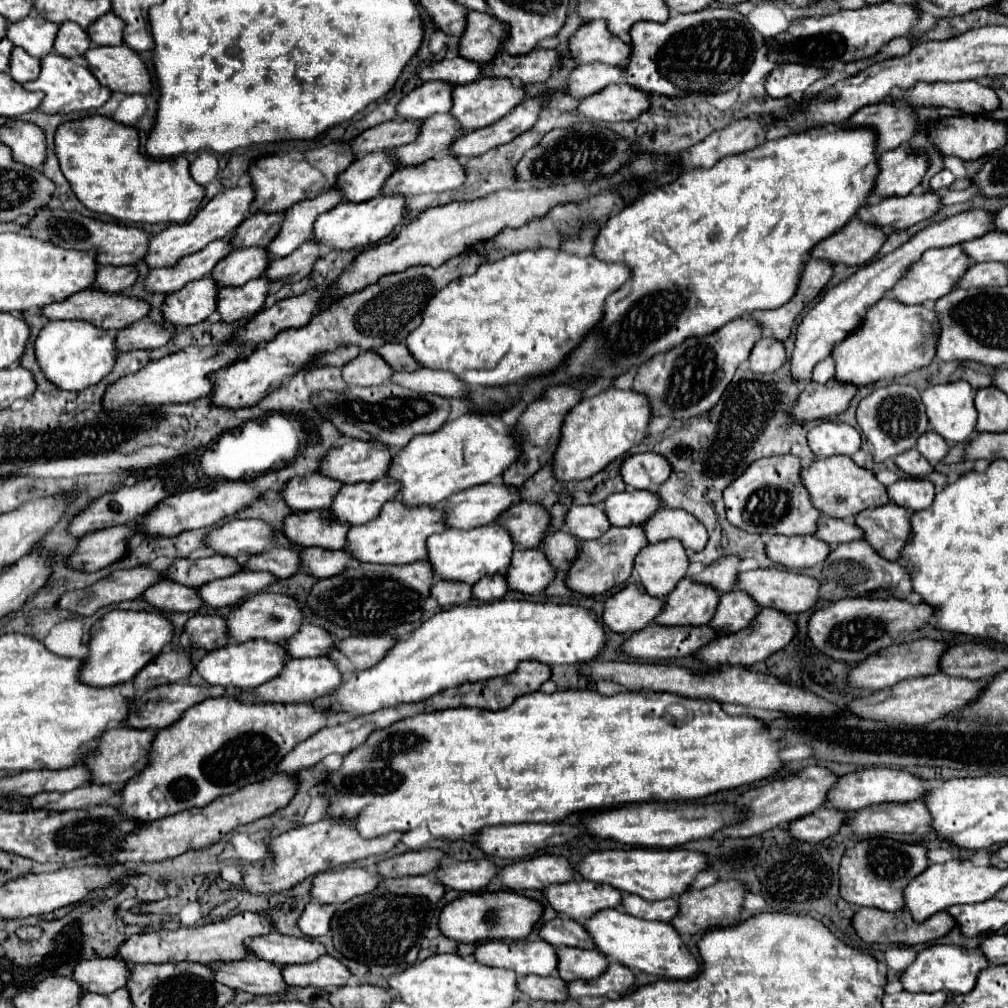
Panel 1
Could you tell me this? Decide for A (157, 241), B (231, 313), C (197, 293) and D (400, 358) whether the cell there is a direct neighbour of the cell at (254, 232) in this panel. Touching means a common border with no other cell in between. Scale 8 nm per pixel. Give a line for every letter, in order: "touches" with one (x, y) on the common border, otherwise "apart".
A: touches (239, 225)
B: apart
C: apart
D: apart

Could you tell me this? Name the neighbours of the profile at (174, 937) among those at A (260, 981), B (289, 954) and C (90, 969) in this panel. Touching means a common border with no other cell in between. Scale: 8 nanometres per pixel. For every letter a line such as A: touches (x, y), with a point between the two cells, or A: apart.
A: touches (232, 961)
B: touches (252, 939)
C: touches (124, 959)

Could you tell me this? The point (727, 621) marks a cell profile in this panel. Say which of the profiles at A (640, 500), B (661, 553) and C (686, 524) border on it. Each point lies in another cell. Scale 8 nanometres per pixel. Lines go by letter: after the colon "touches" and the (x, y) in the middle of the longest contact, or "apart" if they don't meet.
A: apart
B: apart
C: apart

